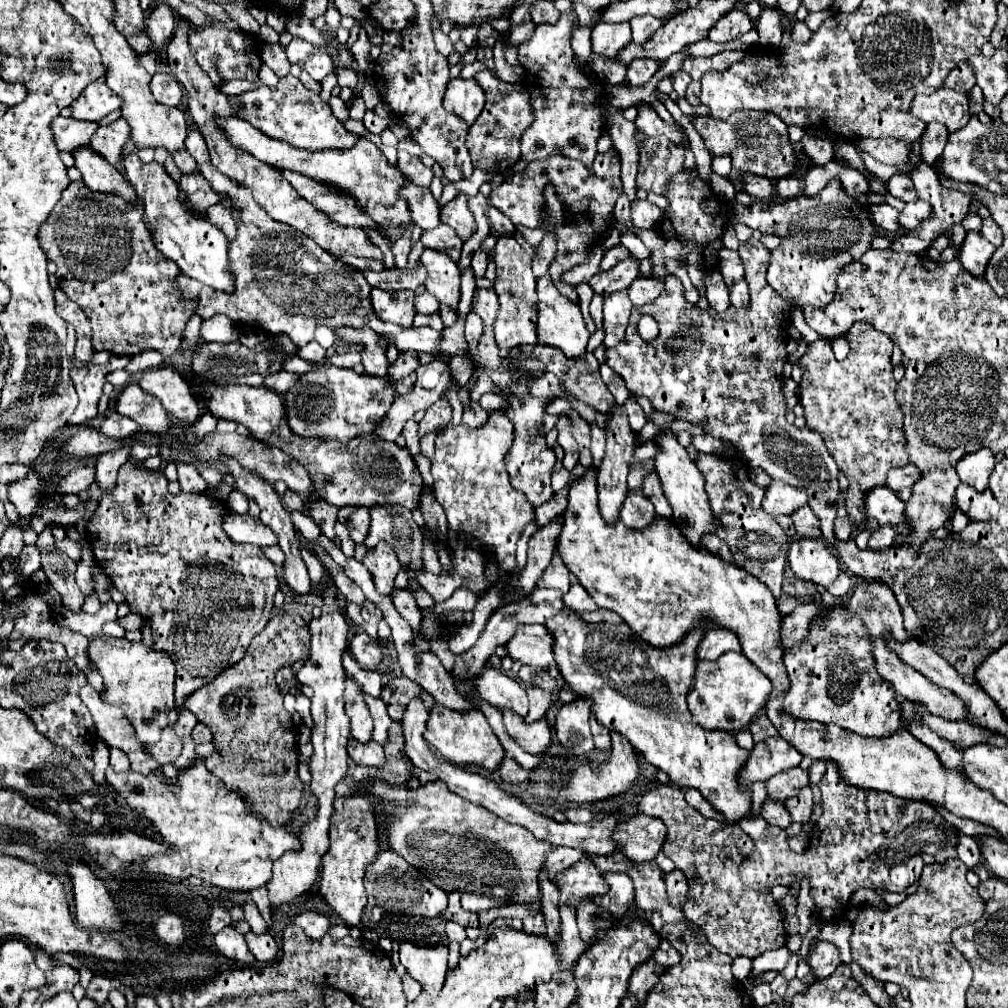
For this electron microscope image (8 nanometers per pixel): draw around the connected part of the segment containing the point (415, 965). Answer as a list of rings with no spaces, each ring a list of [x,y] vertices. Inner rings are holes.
[[[402,942],[400,962],[408,974],[422,984],[424,992],[430,996],[440,994],[448,970],[448,948],[426,948],[412,942]]]

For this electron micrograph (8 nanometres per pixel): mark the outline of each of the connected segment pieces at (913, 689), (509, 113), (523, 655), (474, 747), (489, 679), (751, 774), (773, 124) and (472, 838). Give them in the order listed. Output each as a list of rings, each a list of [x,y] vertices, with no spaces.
[[[882,640],[872,642],[872,654],[874,654],[874,660],[876,660],[878,672],[882,674],[882,678],[892,682],[892,686],[896,688],[896,692],[900,696],[904,696],[910,702],[926,706],[930,714],[940,716],[944,720],[966,720],[966,708],[962,706],[962,700],[956,694],[950,694],[950,690],[942,690],[940,686],[934,686],[932,682],[926,682],[926,678],[922,678],[922,674],[918,674],[914,668],[904,666],[898,658],[894,658],[894,654],[886,648],[886,644]]]
[[[486,70],[478,72],[474,78],[486,92],[486,106],[476,122],[468,128],[466,144],[470,148],[472,164],[474,168],[486,170],[490,174],[506,174],[506,170],[510,170],[520,160],[520,136],[522,130],[526,130],[526,126],[532,122],[530,94],[522,84],[506,84]]]
[[[544,624],[520,626],[514,638],[510,638],[510,642],[506,642],[504,646],[512,662],[520,662],[536,668],[546,668],[554,664],[552,636],[548,634],[548,628]]]
[[[434,704],[434,708],[430,710],[424,740],[430,746],[434,746],[446,760],[450,760],[458,766],[476,764],[476,766],[482,766],[484,770],[496,770],[504,758],[502,744],[498,742],[496,734],[492,732],[490,724],[486,722],[484,714],[480,710],[456,712],[456,710],[448,710],[442,704]]]
[[[494,668],[484,670],[476,678],[476,688],[478,688],[480,698],[490,702],[492,706],[510,708],[516,714],[520,714],[522,718],[528,714],[526,690],[516,680],[506,676],[504,672],[494,670]]]
[[[768,738],[764,742],[754,744],[746,764],[738,772],[738,784],[742,788],[750,788],[756,782],[766,782],[774,774],[798,766],[800,760],[802,754],[798,754],[798,750],[794,750],[794,746],[790,746],[784,738]]]
[[[742,110],[726,118],[726,122],[718,122],[710,116],[696,116],[692,124],[704,138],[710,154],[730,156],[732,168],[766,176],[770,180],[784,178],[798,168],[798,158],[794,156],[794,146],[788,138],[788,126],[776,114],[758,114],[754,110]]]
[[[372,782],[370,792],[378,796],[392,814],[390,824],[390,848],[398,852],[410,866],[416,866],[424,876],[428,876],[436,886],[444,888],[446,892],[460,892],[460,894],[478,894],[490,900],[488,908],[502,908],[508,904],[538,904],[540,886],[538,886],[538,870],[542,870],[546,862],[546,852],[554,846],[550,842],[536,840],[530,830],[518,824],[510,824],[490,810],[476,806],[458,794],[450,792],[444,782],[432,782],[420,786],[416,790],[390,786],[386,782]]]

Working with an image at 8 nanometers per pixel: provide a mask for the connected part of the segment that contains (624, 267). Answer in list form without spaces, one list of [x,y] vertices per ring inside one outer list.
[[[630,254],[628,258],[620,260],[618,266],[614,266],[614,268],[610,268],[606,272],[594,274],[590,278],[590,286],[592,286],[594,292],[600,292],[600,294],[610,294],[614,290],[628,288],[640,274],[638,266],[640,266],[640,258]]]

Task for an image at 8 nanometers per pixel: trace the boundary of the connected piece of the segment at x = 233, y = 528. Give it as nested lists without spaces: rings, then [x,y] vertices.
[[[226,510],[222,526],[234,542],[250,542],[256,546],[278,544],[278,536],[272,534],[272,530],[268,526],[262,526],[262,522],[258,522],[258,518],[252,518],[248,514],[240,516],[234,510]]]

